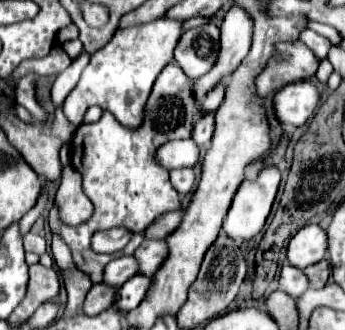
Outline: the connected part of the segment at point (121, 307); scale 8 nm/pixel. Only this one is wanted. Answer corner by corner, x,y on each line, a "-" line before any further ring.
135,275
133,279
129,279
127,283
123,283
119,289
117,289
117,295
115,295
115,307
117,311
121,313
127,313
131,311
133,307
137,307
143,299
143,295
147,293
149,289
149,283
151,279
149,277
143,277
143,275

